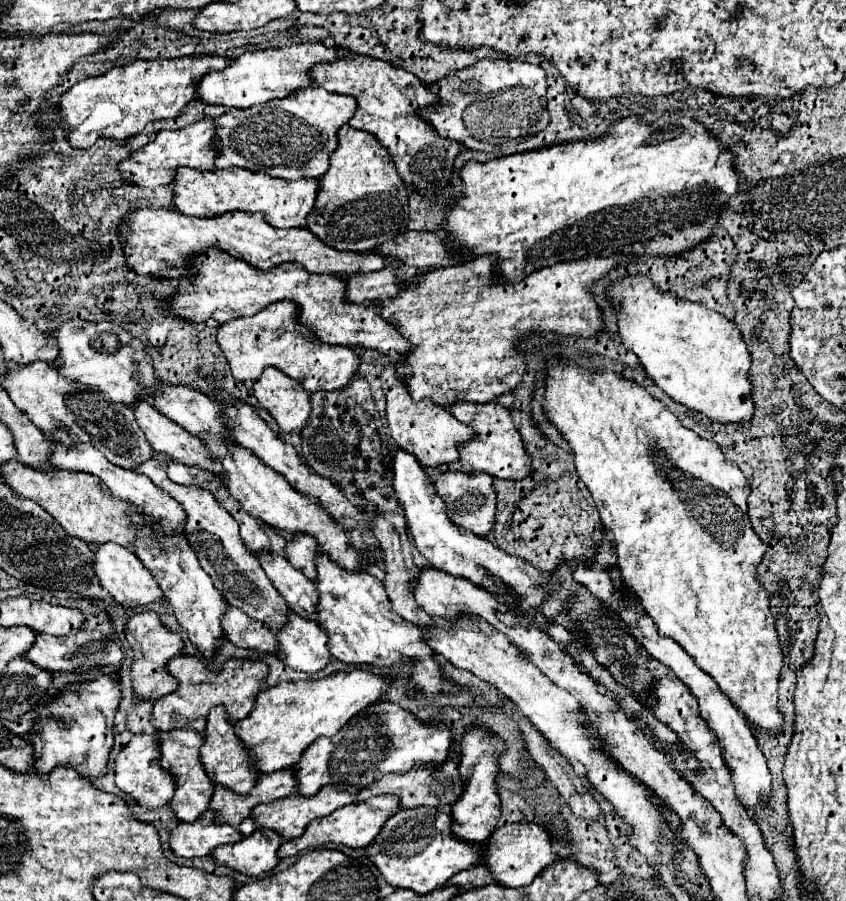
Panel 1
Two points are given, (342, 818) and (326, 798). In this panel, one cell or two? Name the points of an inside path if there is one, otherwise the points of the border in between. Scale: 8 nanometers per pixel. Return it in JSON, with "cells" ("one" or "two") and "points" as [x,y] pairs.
{"cells":"two","points":[[283,840],[300,837],[311,824],[311,821],[326,817],[333,813],[333,811],[356,802]]}

